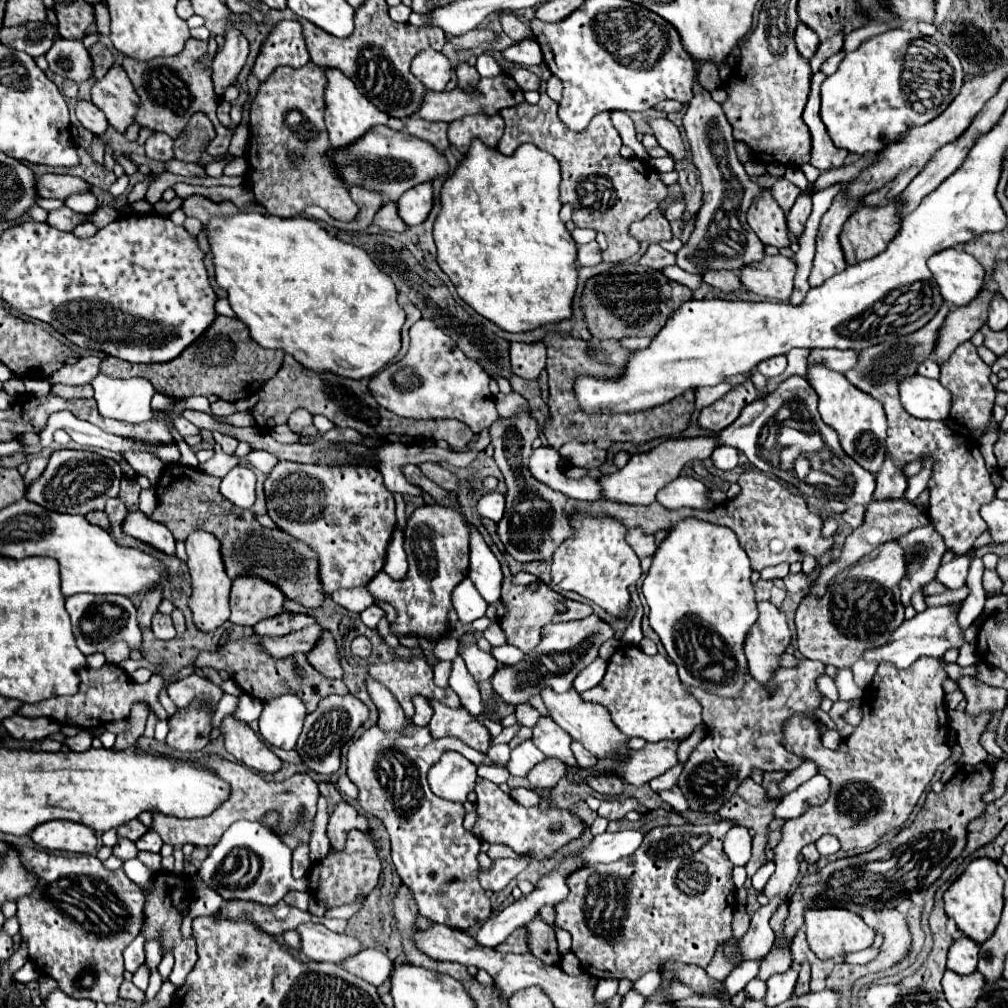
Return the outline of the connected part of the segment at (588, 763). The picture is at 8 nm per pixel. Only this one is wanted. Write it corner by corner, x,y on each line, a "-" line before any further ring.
573,742
573,744
571,744
571,748
573,748
573,754
575,754
577,764
579,764
581,768
591,768
593,764
597,764
597,758
595,758
589,750
585,750
585,746
583,746
583,744

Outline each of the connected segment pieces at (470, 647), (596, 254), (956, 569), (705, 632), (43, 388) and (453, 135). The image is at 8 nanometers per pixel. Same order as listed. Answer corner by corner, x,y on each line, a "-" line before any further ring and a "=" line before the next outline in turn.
459,640
459,650
457,652
465,660
469,672
475,676
477,682
489,680
499,666
499,662
489,652
479,650
477,644
465,644
463,640
=
597,242
579,246
579,254
577,254
577,262
581,266
597,266
601,262
601,248
=
955,556
949,564
941,566
937,572
937,582
943,584
945,588
961,588
967,580
969,572
969,556
=
683,520
669,530
667,538
657,548
653,564
643,582
643,594
649,604
649,624
677,666
679,680
685,686
697,686
711,694
729,698
737,698
741,694
747,674
743,644
759,616
751,572
751,562
735,532
715,524
705,524
703,520
=
25,380
25,388
27,394
34,396
45,396
49,393
51,385
47,380
=
499,114
495,116
465,116
461,120
455,120
449,124
449,142
465,154
469,150
471,140
479,138
485,146
495,148
503,136
505,122

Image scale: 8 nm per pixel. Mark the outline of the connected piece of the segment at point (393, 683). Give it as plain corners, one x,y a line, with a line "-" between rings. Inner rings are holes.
413,658
409,662
405,660
393,660
389,664
375,664
367,666
367,672
381,680
397,698
407,718
413,716
413,694
421,694
425,698
435,698
443,702
449,708
459,708
459,696
449,688
439,688
433,682
433,668
421,658

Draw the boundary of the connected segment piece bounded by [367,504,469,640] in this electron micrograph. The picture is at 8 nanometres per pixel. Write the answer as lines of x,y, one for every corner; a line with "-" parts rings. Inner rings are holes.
421,506
417,508
405,526
405,552
409,560
409,574
405,580
395,582
385,572
379,572
367,590
387,600
397,610
397,620
391,626
393,634
411,634
419,638
441,640
449,632
447,612
451,608
451,592
467,576
469,570
469,530
463,518
445,506

